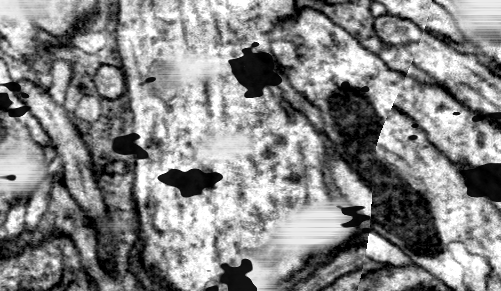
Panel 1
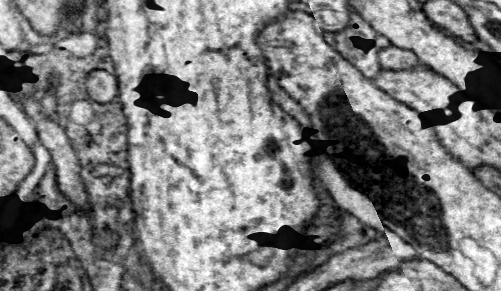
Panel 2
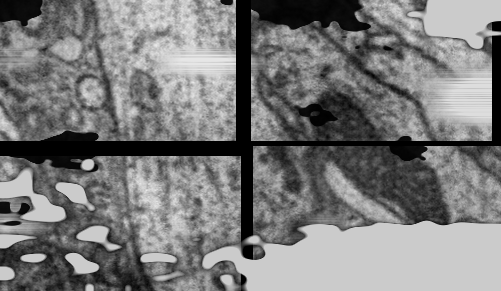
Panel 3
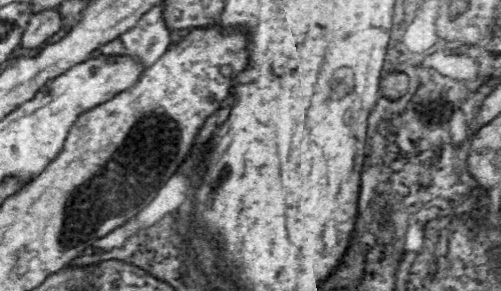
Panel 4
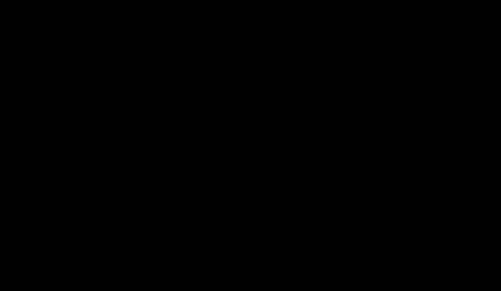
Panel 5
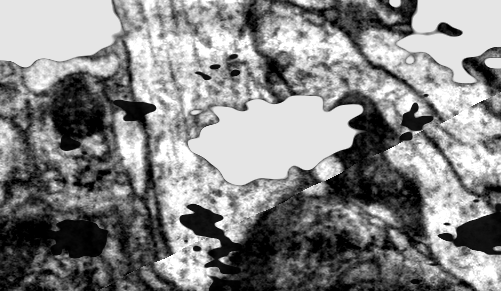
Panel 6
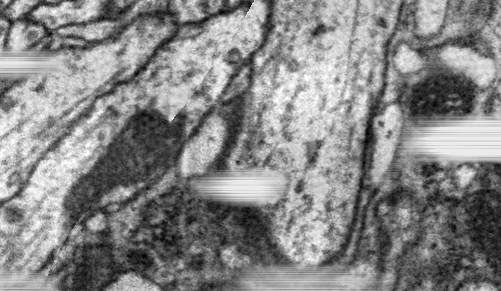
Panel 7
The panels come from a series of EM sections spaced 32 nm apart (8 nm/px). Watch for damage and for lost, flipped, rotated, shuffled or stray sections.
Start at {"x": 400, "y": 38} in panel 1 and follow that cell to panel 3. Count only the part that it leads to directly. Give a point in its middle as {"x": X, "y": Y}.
{"x": 387, "y": 41}

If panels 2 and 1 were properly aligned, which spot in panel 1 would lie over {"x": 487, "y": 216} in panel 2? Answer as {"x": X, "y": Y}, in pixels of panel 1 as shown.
{"x": 479, "y": 221}

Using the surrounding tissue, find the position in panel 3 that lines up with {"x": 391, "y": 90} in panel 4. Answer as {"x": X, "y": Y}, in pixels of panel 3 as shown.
{"x": 94, "y": 97}

